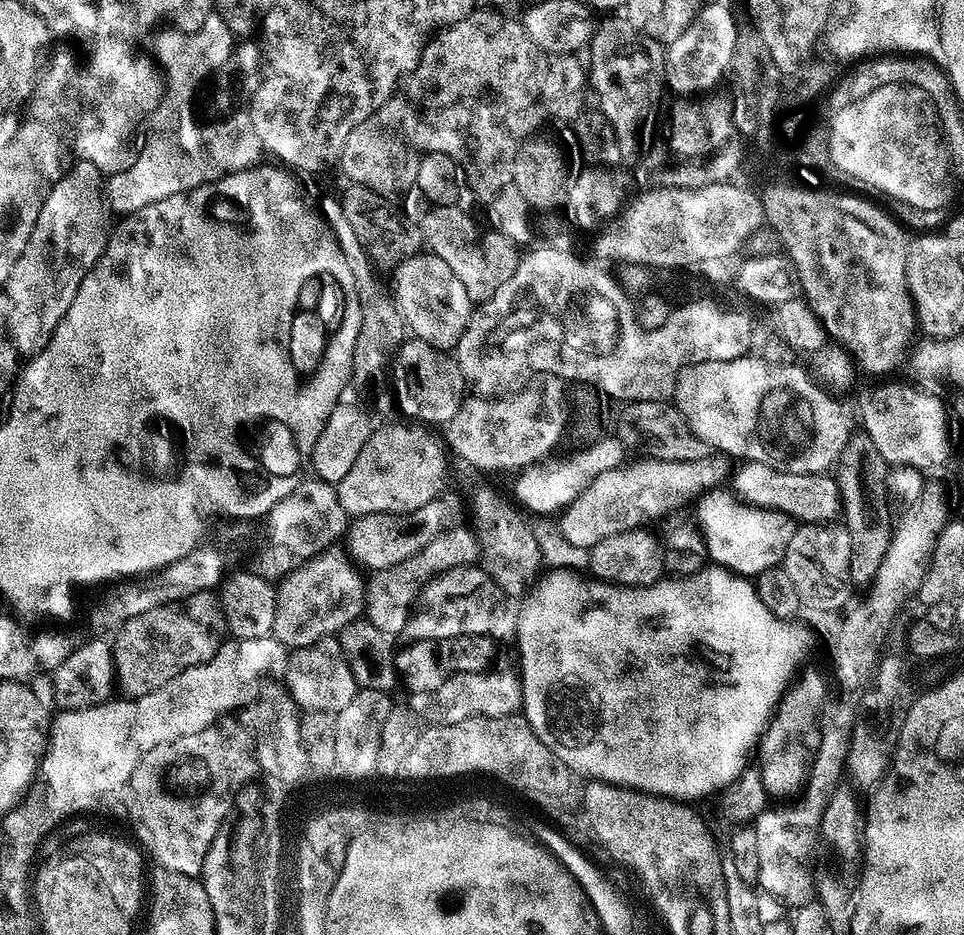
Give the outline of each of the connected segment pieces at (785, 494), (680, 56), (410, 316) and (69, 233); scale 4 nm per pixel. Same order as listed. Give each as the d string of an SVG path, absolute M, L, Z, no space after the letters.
M741 463L735 469L735 491L745 503L755 504L759 508L774 508L778 512L785 512L793 521L800 524L827 524L835 521L841 515L842 505L840 491L835 479L828 474L786 474L774 470L770 466L761 464Z
M705 3L700 12L666 48L666 82L678 92L700 92L712 87L732 66L738 23L724 4Z
M417 254L406 258L406 262L402 262L394 270L394 276L394 301L404 315L404 323L411 335L441 350L455 349L458 338L462 338L462 330L466 330L466 322L470 322L474 305L470 294L466 294L462 282L458 282L454 275L454 270L450 270L450 266L442 262L442 258L431 254Z
M89 160L73 163L73 168L63 173L60 180L45 198L41 213L38 214L34 230L28 236L26 250L14 262L14 270L10 270L6 295L9 302L8 334L11 347L16 348L25 358L31 358L41 352L50 342L58 322L70 310L70 302L74 302L74 294L78 294L78 286L82 278L96 264L96 259L104 253L110 235L110 209L102 191L102 173Z

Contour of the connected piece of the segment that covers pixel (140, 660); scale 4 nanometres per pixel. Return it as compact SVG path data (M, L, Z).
M211 591L195 592L181 600L175 600L169 604L163 604L157 608L144 608L135 614L129 615L128 619L119 625L120 633L112 645L112 667L114 669L114 680L118 688L128 698L145 696L158 686L166 686L170 678L182 674L182 670L190 670L194 666L204 664L220 648L222 635L226 625L224 622L224 611L220 608L220 601Z

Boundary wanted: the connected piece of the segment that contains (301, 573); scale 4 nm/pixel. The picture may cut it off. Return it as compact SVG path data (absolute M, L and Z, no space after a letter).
M336 550L321 552L319 556L305 559L297 563L282 580L279 581L276 593L276 609L274 610L274 624L272 626L272 636L277 645L291 650L310 646L314 642L331 637L339 633L351 620L361 619L364 610L364 586L365 581L360 580L361 573L349 562L347 557L339 556Z

